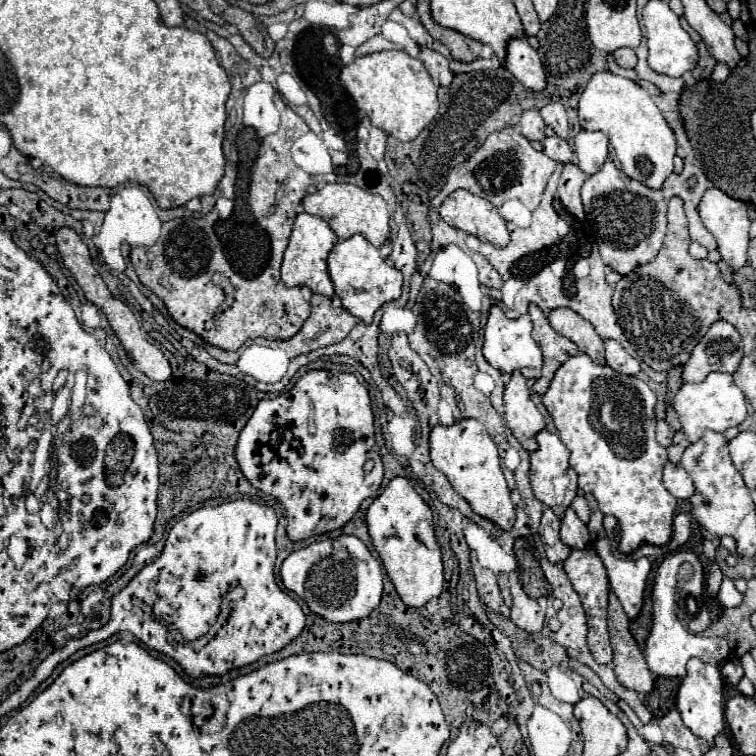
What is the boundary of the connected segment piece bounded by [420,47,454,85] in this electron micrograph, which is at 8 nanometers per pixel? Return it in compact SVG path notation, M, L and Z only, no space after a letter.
M424 47L422 53L420 53L420 59L422 59L424 67L428 69L428 73L432 75L432 79L436 79L440 85L450 85L452 83L454 73L450 71L448 59L444 55L440 55L440 53Z

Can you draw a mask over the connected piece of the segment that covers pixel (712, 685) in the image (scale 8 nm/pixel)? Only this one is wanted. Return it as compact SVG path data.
M690 659L688 661L688 673L682 679L682 685L678 689L678 699L676 707L682 715L684 725L700 739L704 739L710 747L714 745L716 735L722 733L724 729L724 707L722 707L722 677L718 665L704 663L700 659Z

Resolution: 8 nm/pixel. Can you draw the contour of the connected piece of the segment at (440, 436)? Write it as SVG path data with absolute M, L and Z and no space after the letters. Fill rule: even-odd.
M462 419L460 423L454 423L450 427L444 427L444 425L432 427L430 457L436 469L440 469L448 477L456 493L470 503L474 513L478 513L484 519L490 519L504 531L512 529L516 511L510 499L510 489L500 469L496 443L490 439L486 427L480 421Z

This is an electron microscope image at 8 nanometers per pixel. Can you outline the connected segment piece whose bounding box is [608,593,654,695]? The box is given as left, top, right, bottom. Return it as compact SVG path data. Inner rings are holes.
M610 593L608 603L608 631L610 643L614 649L614 671L626 689L636 693L650 693L654 689L654 675L646 665L644 655L640 653L632 633L630 633L630 619L624 613L620 601Z

